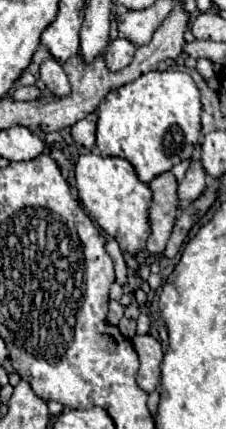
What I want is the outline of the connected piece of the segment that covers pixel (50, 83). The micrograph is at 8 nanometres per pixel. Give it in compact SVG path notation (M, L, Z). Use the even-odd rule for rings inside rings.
M48 57L48 59L40 65L40 79L44 81L44 85L46 85L54 95L68 95L68 93L70 93L68 77L66 77L62 65L60 65L54 57Z

